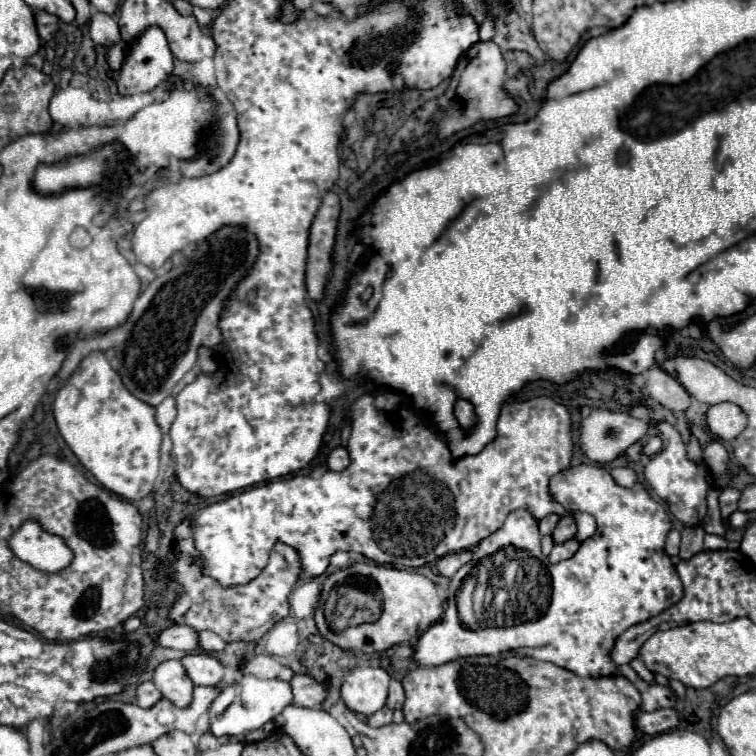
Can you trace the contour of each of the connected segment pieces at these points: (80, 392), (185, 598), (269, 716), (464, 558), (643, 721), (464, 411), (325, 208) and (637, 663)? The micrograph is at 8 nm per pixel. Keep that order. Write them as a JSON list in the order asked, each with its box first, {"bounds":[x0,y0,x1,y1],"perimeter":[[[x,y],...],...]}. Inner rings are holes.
[{"bounds":[55,352,161,500],"perimeter":[[[91,352],[81,360],[79,368],[57,392],[55,410],[61,436],[107,490],[127,500],[141,500],[151,494],[159,472],[161,428],[155,422],[153,408],[129,394],[103,352]]]},{"bounds":[169,520,301,642],"perimeter":[[[183,520],[175,528],[173,552],[179,556],[179,560],[175,562],[175,572],[177,572],[177,582],[183,586],[183,596],[177,598],[175,606],[169,612],[173,622],[187,624],[199,632],[211,630],[211,632],[219,634],[225,642],[235,642],[235,640],[257,642],[279,620],[289,616],[287,598],[289,598],[289,592],[293,590],[295,582],[301,576],[299,558],[293,548],[277,542],[277,546],[271,550],[269,564],[259,574],[259,578],[255,578],[253,582],[249,582],[245,586],[235,586],[233,590],[225,590],[223,586],[217,586],[217,582],[213,582],[213,578],[205,578],[201,574],[201,560],[199,562],[191,560],[193,556],[197,556],[197,550],[193,546],[189,530],[191,530],[189,520]]]},{"bounds":[211,674,293,738],"perimeter":[[[245,674],[237,684],[233,686],[227,686],[219,692],[219,696],[213,700],[211,704],[211,734],[213,736],[229,736],[229,738],[239,738],[243,736],[245,732],[251,732],[251,730],[257,730],[261,728],[263,724],[275,720],[285,706],[289,706],[293,700],[293,694],[289,690],[289,682],[283,682],[283,680],[259,680],[251,674]],[[225,702],[231,702],[227,704],[227,708],[217,716],[217,706],[225,706]]]},{"bounds":[437,550,471,578],"perimeter":[[[465,550],[455,552],[455,554],[447,554],[447,556],[443,556],[443,558],[437,560],[437,570],[439,570],[441,576],[451,578],[469,560],[471,560],[471,552],[465,552]]]},{"bounds":[635,708,679,736],"perimeter":[[[661,708],[655,712],[641,712],[635,718],[635,724],[641,732],[653,736],[653,734],[661,734],[665,730],[671,730],[679,724],[677,712],[673,708]]]},{"bounds":[455,400,477,430],"perimeter":[[[457,400],[457,404],[455,404],[455,417],[464,430],[473,428],[477,421],[474,408],[471,406],[471,402],[467,402],[467,400]]]},{"bounds":[305,190,339,300],"perimeter":[[[329,190],[323,196],[323,202],[309,230],[305,288],[311,300],[323,298],[323,288],[327,282],[327,274],[331,270],[331,250],[337,234],[337,218],[339,218],[339,198],[335,192]]]},{"bounds":[629,658,655,682],"perimeter":[[[635,658],[633,662],[629,662],[631,664],[631,668],[645,680],[645,682],[655,682],[655,678],[653,678],[653,672],[643,664],[643,660],[641,658]]]}]

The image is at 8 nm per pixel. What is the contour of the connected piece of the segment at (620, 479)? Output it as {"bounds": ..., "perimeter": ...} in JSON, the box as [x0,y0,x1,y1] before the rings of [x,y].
{"bounds":[609,466,637,486],"perimeter":[[[623,466],[623,468],[613,468],[609,470],[609,474],[613,476],[613,480],[619,484],[619,486],[633,486],[637,482],[637,472],[631,468],[631,466]]]}

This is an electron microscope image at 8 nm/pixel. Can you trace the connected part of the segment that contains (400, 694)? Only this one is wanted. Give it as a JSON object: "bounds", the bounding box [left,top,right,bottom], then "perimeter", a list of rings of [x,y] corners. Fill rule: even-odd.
{"bounds":[387,680,405,710],"perimeter":[[[391,680],[389,684],[389,698],[387,698],[387,706],[393,708],[393,710],[401,710],[405,702],[405,692],[403,692],[403,686],[399,680]]]}

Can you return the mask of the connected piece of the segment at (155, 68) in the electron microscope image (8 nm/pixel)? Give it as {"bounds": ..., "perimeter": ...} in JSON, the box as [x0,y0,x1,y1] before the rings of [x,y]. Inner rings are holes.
{"bounds":[119,28,173,94],"perimeter":[[[147,28],[127,50],[119,72],[119,94],[141,94],[167,80],[173,70],[173,54],[161,28]]]}

